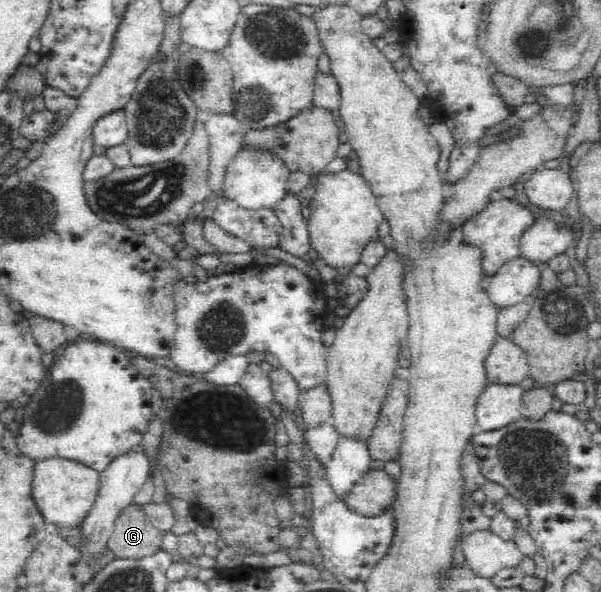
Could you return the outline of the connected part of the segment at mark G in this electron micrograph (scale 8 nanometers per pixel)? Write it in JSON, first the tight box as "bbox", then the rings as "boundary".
{"bbox":[108,502,164,559],"boundary":[[[135,502],[126,506],[116,518],[113,530],[110,531],[108,548],[111,549],[117,559],[138,559],[151,556],[162,549],[164,533],[153,526],[143,509]]]}

